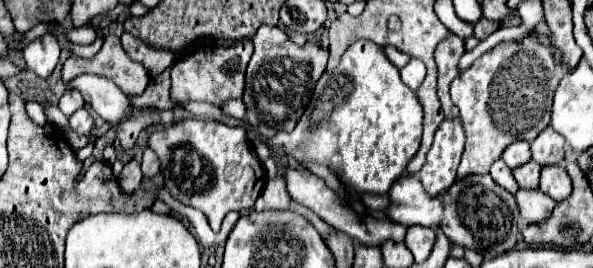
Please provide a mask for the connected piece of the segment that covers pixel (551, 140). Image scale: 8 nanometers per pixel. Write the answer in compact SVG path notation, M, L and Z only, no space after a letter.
M547 127L531 141L533 161L543 167L559 165L563 161L563 147L565 139L557 131L553 131L553 127Z

